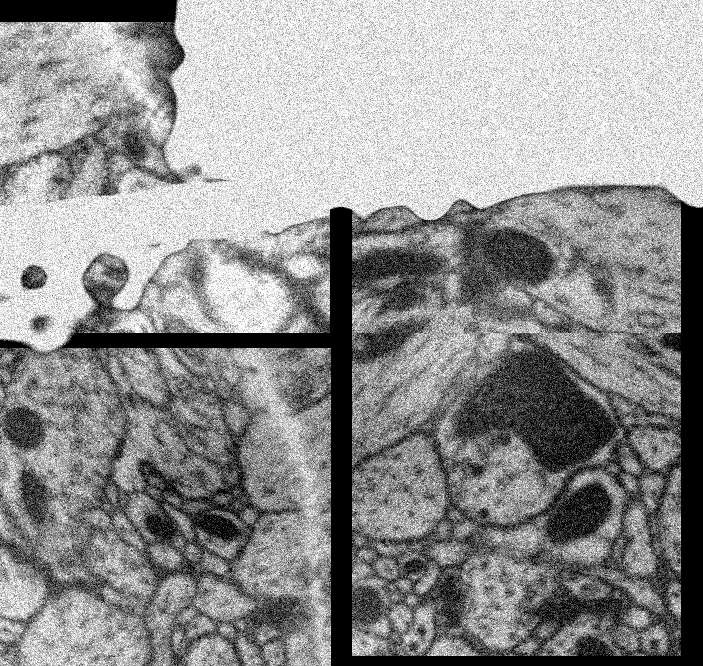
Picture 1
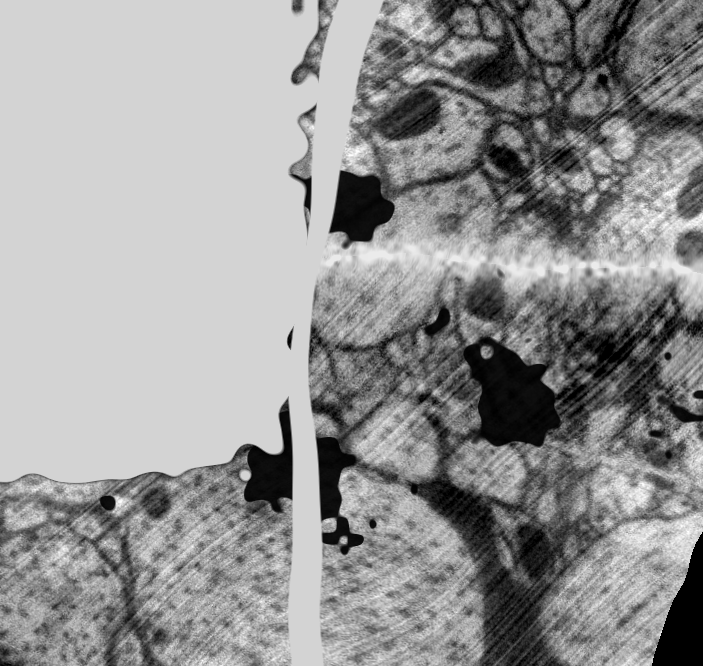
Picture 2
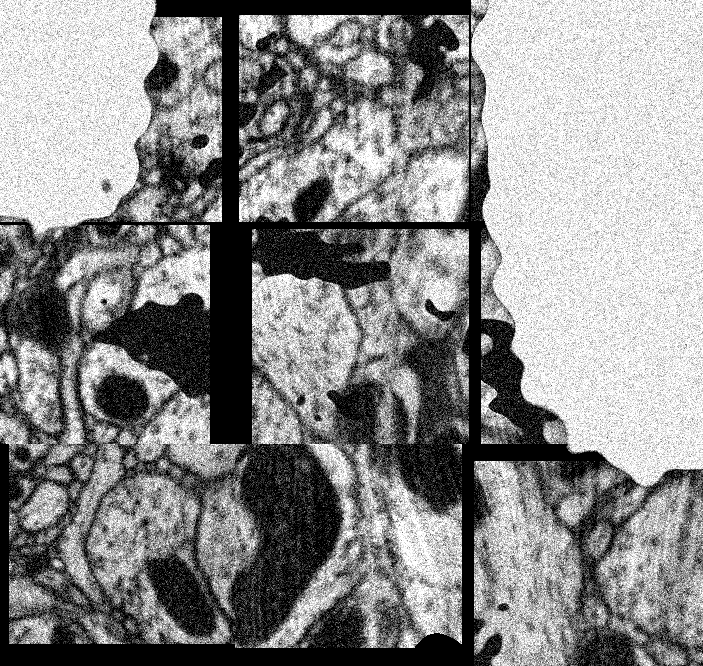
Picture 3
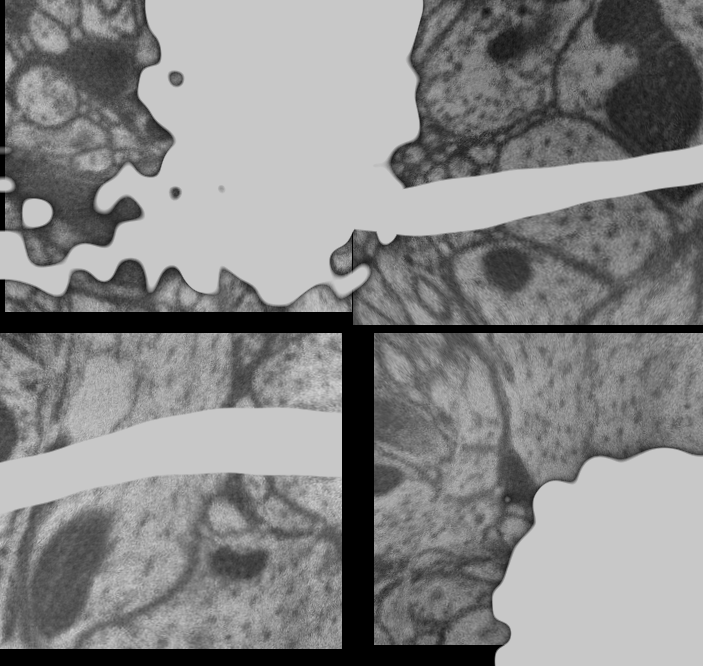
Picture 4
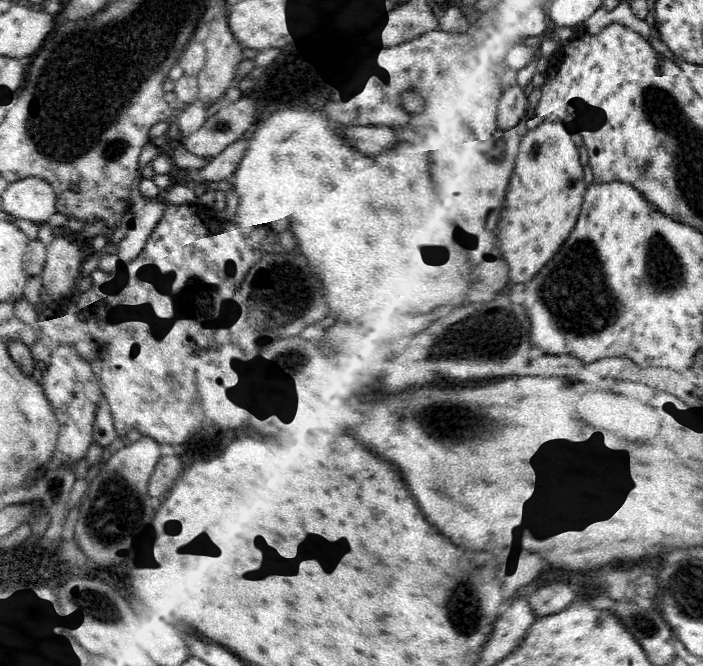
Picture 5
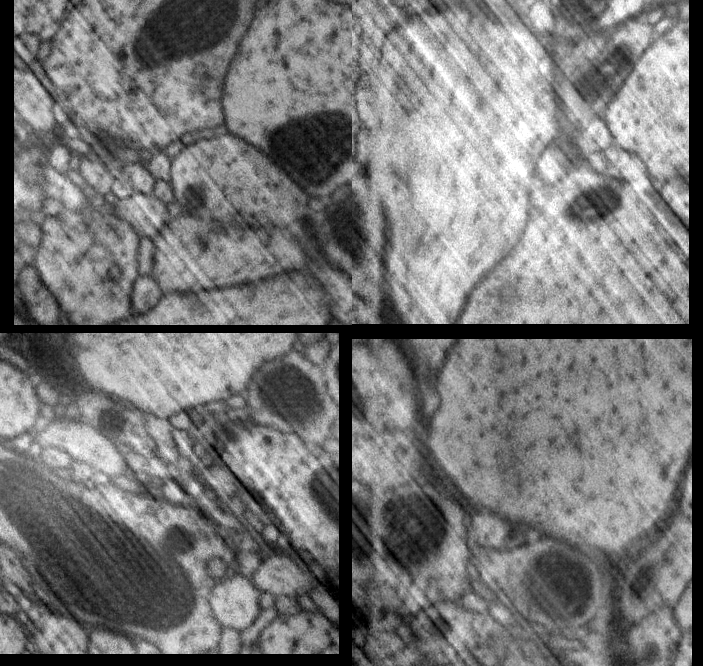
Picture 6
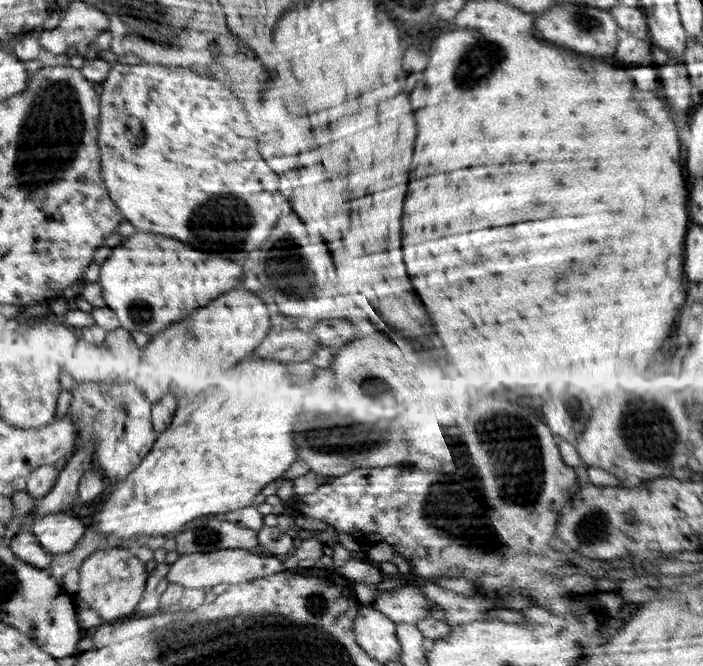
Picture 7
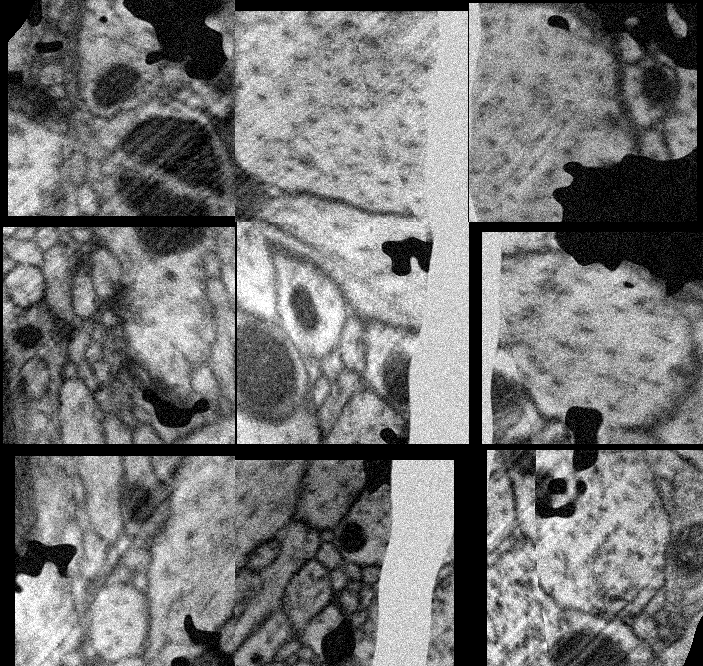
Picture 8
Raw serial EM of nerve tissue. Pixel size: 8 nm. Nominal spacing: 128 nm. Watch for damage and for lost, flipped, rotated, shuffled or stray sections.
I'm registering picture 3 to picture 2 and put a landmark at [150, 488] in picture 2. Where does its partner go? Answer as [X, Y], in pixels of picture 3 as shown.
[548, 483]

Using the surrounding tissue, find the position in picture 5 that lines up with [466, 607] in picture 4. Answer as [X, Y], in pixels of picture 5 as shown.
[57, 393]

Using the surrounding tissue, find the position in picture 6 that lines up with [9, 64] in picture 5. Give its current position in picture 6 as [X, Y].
[94, 649]

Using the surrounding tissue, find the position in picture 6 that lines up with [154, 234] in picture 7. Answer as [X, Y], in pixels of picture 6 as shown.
[241, 131]

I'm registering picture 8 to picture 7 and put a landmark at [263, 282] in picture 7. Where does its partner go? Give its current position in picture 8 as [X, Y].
[392, 398]

